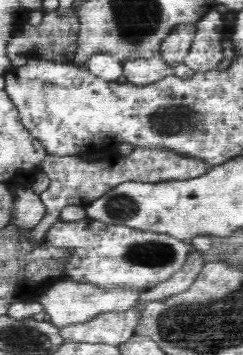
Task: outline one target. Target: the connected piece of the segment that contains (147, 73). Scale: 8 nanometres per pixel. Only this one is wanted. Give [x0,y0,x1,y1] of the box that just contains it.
[122,53,193,86]

